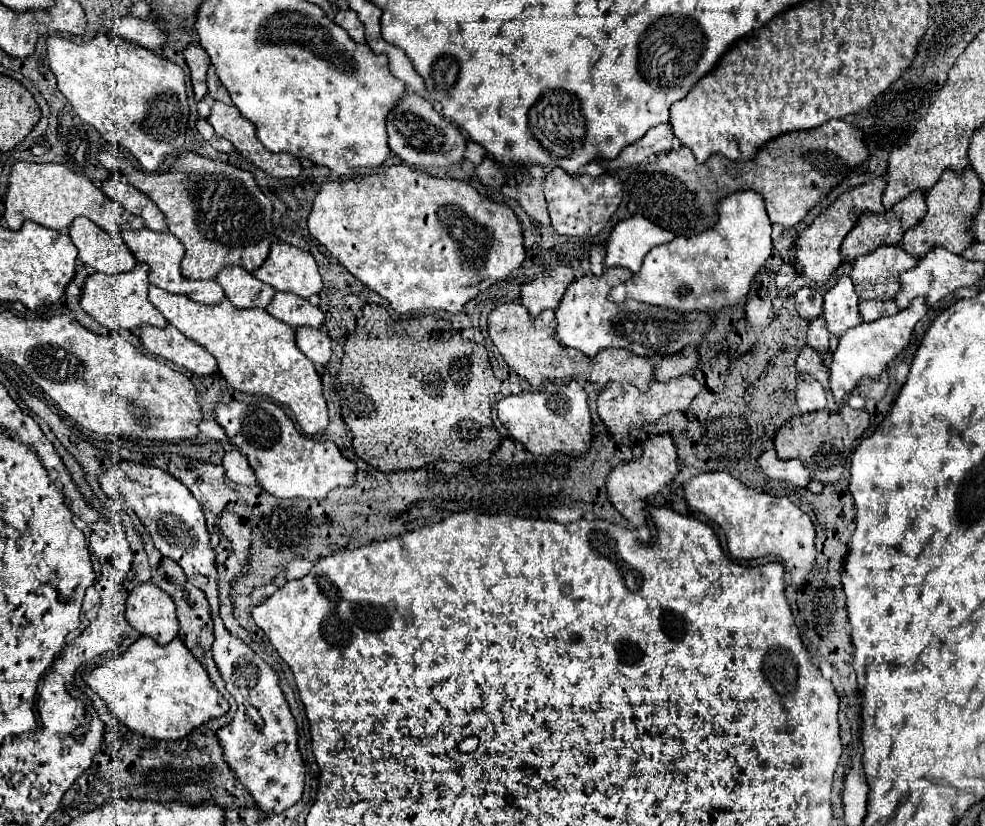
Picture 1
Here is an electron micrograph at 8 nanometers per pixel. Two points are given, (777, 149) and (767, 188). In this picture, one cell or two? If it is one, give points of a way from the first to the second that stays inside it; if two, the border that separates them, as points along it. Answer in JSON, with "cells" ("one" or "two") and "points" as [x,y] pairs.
{"cells":"one","points":[[779,169]]}

